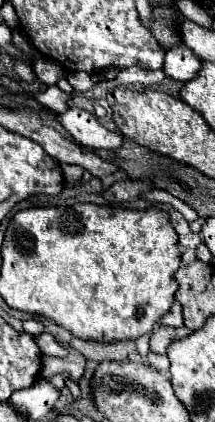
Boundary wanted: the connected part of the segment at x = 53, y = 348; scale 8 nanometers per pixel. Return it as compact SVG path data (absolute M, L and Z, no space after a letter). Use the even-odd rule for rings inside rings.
M40 333L40 335L34 335L36 339L36 345L40 349L40 353L44 355L54 355L54 357L66 357L68 351L56 343L56 339L50 335L50 333Z

